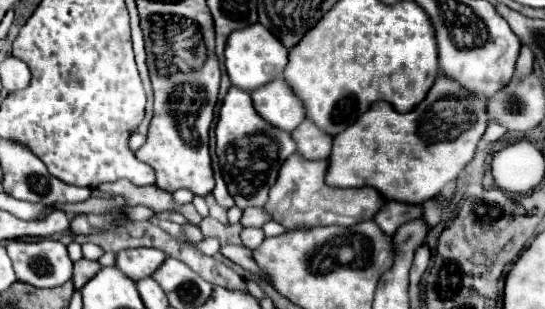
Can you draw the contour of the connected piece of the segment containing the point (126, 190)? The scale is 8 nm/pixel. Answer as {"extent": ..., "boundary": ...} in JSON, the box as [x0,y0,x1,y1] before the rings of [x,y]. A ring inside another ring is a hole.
{"extent":[96,180,200,224],"boundary":[[[116,180],[110,184],[100,184],[96,190],[108,194],[108,196],[122,196],[128,206],[147,206],[155,213],[163,211],[179,212],[190,222],[190,224],[200,224],[200,216],[194,210],[193,204],[178,205],[173,199],[171,193],[168,193],[156,185],[138,187],[134,186],[128,180]]]}

